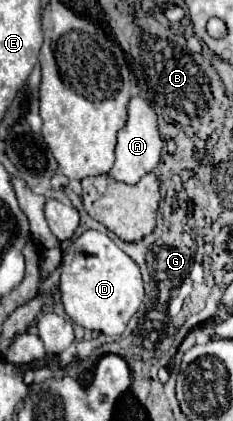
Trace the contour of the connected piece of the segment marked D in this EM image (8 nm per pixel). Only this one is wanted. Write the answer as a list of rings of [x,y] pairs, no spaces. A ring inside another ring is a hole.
[[[97,230],[83,232],[63,254],[59,292],[65,312],[75,324],[85,330],[99,330],[107,336],[121,336],[145,298],[141,270],[135,260],[127,256],[107,234]]]

